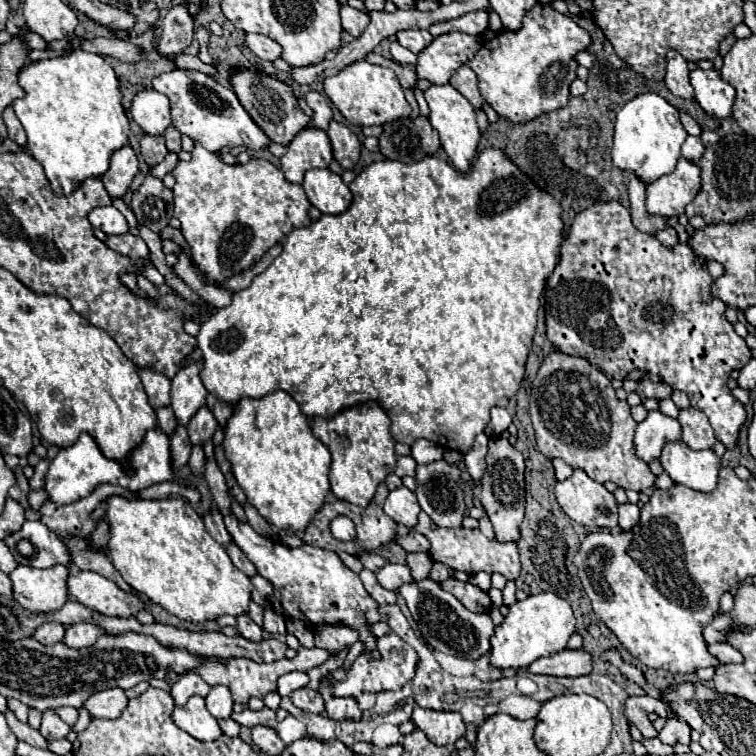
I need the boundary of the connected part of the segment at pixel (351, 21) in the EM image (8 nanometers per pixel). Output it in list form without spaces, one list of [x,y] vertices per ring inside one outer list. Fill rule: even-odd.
[[[344,4],[340,8],[340,16],[342,16],[342,28],[348,34],[352,34],[354,38],[358,38],[366,30],[366,26],[370,24],[370,16],[366,12],[356,10],[356,8],[350,8],[348,4]]]

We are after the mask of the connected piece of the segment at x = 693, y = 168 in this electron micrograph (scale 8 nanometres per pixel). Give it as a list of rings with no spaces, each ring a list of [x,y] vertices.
[[[680,158],[672,174],[660,176],[646,188],[646,208],[650,214],[678,216],[700,192],[700,166]]]

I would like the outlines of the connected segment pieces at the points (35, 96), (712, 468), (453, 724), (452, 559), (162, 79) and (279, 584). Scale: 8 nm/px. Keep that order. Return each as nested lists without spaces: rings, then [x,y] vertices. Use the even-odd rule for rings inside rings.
[[[86,50],[30,62],[20,72],[26,96],[14,100],[14,112],[28,136],[30,154],[42,164],[56,194],[70,194],[84,178],[102,176],[114,150],[128,144],[128,118],[122,106],[120,80],[112,66]]]
[[[676,440],[664,446],[660,460],[676,484],[684,484],[700,492],[712,492],[716,488],[722,460],[712,448],[692,450],[682,440]]]
[[[414,708],[412,720],[416,728],[420,728],[430,742],[438,746],[454,744],[460,736],[464,736],[466,726],[458,712],[446,712],[446,710],[428,710],[428,708]]]
[[[420,512],[418,524],[412,528],[414,532],[420,532],[428,538],[432,544],[430,556],[434,562],[442,562],[452,570],[462,570],[466,574],[486,572],[486,574],[502,574],[508,580],[516,580],[520,574],[520,556],[516,542],[498,542],[496,538],[486,538],[480,528],[440,528],[436,526],[426,512]]]
[[[172,70],[168,74],[160,74],[154,78],[152,88],[166,94],[172,110],[172,124],[192,140],[198,140],[208,152],[218,152],[224,146],[236,148],[246,146],[250,150],[262,150],[272,144],[266,132],[250,118],[244,106],[238,102],[238,96],[220,86],[208,74],[198,70]]]
[[[232,512],[224,516],[224,524],[232,540],[240,546],[240,550],[248,556],[248,560],[256,566],[258,574],[268,578],[274,586],[272,606],[276,612],[288,618],[300,618],[308,626],[316,624],[344,624],[360,630],[360,640],[366,644],[366,650],[376,650],[376,638],[370,636],[364,612],[358,606],[358,598],[368,596],[356,572],[352,572],[344,562],[336,556],[336,552],[322,550],[316,546],[300,546],[286,548],[270,538],[260,536],[248,522],[240,522]]]

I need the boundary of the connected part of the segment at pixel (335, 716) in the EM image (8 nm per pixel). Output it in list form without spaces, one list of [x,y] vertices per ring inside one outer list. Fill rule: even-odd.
[[[330,698],[326,702],[326,716],[332,720],[360,720],[362,712],[354,698]]]

